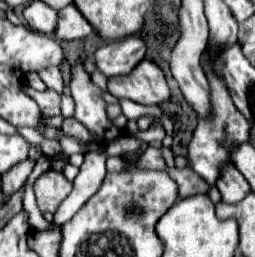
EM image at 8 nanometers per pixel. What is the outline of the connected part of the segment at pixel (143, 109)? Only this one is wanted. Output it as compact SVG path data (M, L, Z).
M119 100L119 104L121 104L121 110L123 110L123 114L129 118L129 120L137 120L139 116L155 116L155 118L159 118L161 116L161 110L159 108L155 108L155 106L143 106L143 104L135 104L135 102L131 102L131 100Z

